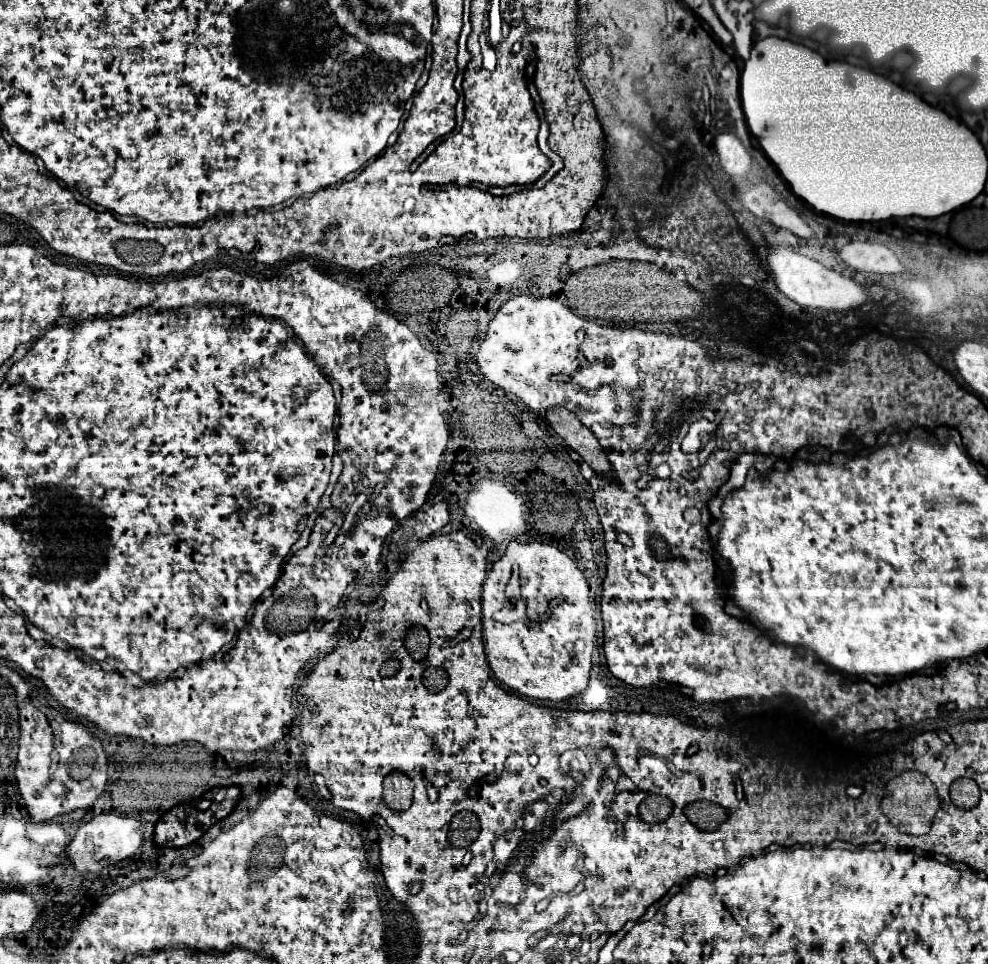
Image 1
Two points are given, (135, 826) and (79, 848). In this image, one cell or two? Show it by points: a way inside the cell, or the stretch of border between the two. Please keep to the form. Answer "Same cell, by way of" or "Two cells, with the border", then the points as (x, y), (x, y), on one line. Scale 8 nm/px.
Same cell, by way of (81, 831)

